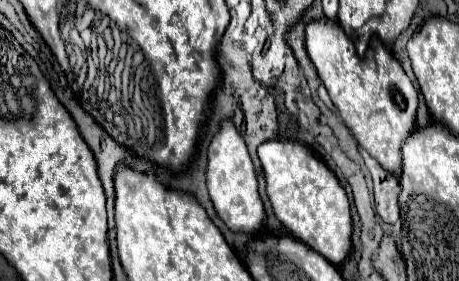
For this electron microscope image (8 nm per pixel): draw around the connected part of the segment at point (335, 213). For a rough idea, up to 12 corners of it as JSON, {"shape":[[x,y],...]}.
{"shape":[[303,143],[257,149],[275,217],[333,265],[351,205]]}

